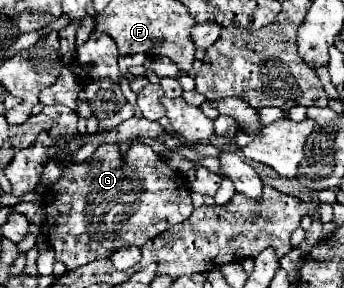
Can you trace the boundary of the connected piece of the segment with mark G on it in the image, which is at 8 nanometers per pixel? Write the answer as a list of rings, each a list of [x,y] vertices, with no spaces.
[[[116,143],[103,144],[86,162],[64,168],[56,184],[48,188],[44,208],[46,220],[42,222],[42,232],[56,252],[56,260],[64,262],[68,268],[80,268],[92,260],[110,258],[120,248],[142,248],[148,240],[156,238],[170,226],[190,218],[194,210],[188,184],[184,184],[182,176],[178,176],[150,146],[134,144],[122,152]]]

